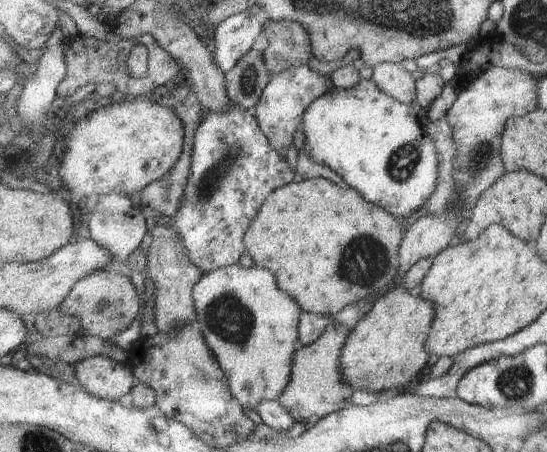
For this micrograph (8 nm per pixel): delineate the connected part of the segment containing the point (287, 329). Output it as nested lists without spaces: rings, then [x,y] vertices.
[[[230,266],[205,274],[196,286],[197,327],[228,376],[235,398],[245,407],[257,411],[268,400],[279,400],[292,383],[296,354],[301,346],[300,326],[304,307],[291,294],[281,290],[276,275],[263,267]]]

